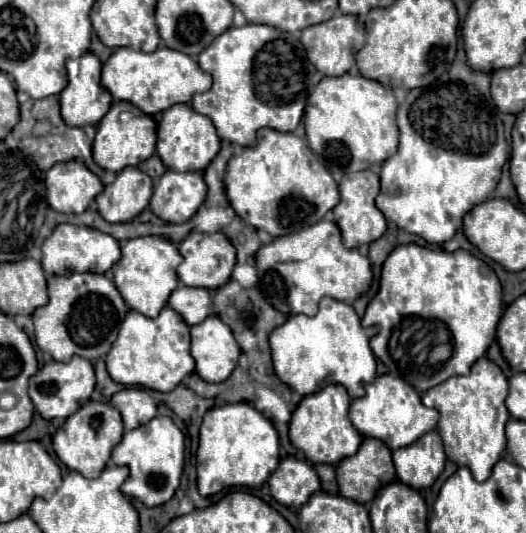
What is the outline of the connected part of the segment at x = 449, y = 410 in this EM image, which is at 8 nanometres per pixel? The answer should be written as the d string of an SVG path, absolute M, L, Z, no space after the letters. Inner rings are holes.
M487 356L473 364L471 374L453 376L423 394L423 404L439 410L441 414L437 430L443 438L447 458L459 466L469 468L477 482L483 482L491 476L493 464L505 450L505 422L509 420L505 398L507 378Z

